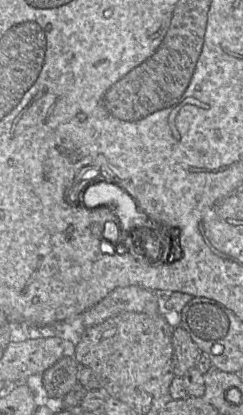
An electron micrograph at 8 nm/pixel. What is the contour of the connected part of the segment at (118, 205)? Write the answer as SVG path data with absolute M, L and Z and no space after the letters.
M100 183L89 187L82 196L80 206L88 209L97 207L111 208L119 222L121 234L124 234L124 218L134 214L137 205L133 198L116 184Z

